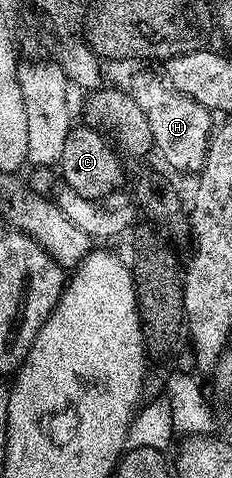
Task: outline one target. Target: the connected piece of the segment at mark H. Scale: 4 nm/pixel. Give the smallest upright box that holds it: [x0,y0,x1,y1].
[131,74,215,171]

